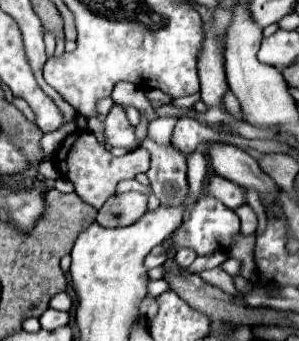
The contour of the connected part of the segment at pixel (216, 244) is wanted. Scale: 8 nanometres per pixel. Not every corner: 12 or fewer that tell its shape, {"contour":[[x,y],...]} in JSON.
{"contour":[[202,195],[168,241],[148,253],[148,269],[168,249],[226,251],[240,233],[232,209]]}

